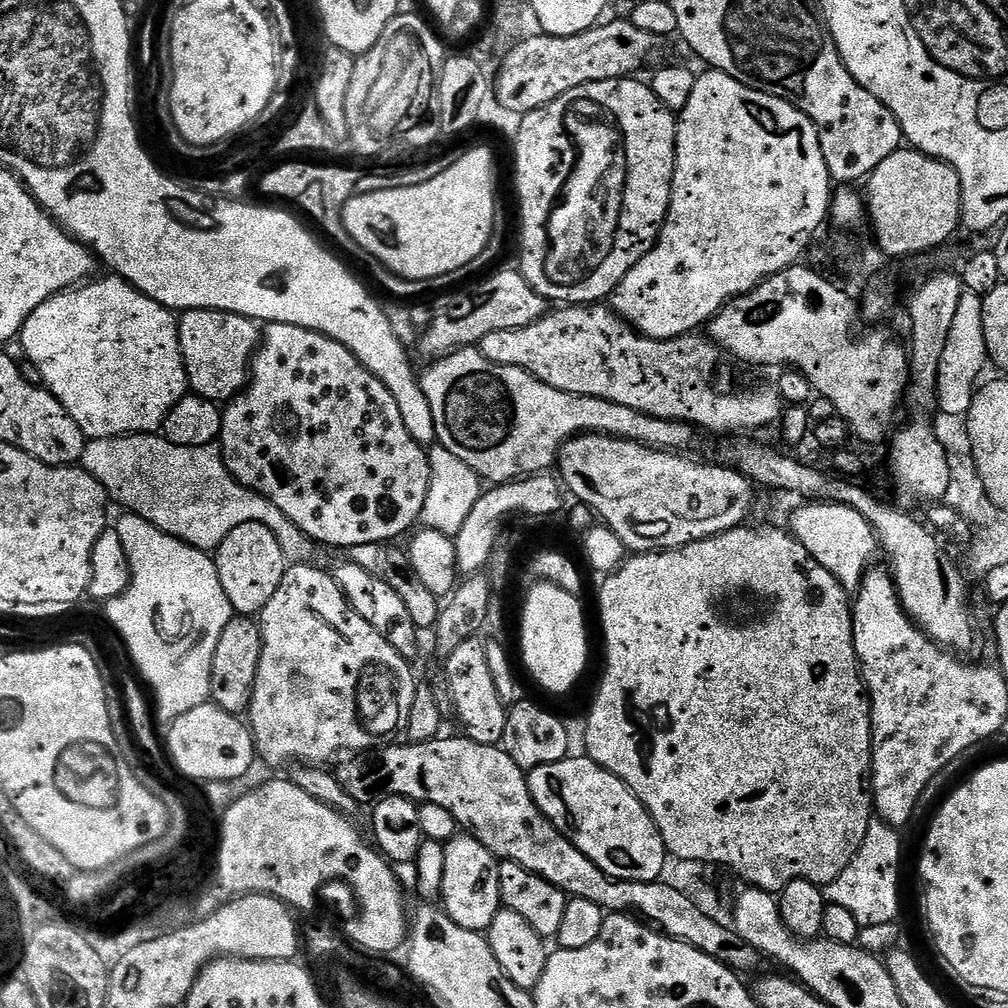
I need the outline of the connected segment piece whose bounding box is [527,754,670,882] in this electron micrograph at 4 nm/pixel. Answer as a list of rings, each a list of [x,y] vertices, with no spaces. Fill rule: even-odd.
[[[572,754],[562,762],[531,769],[527,777],[532,801],[540,807],[541,814],[603,872],[630,882],[654,882],[663,877],[664,863],[669,863],[670,857],[662,842],[662,834],[646,806],[642,806],[640,799],[617,776],[589,760],[587,755]]]

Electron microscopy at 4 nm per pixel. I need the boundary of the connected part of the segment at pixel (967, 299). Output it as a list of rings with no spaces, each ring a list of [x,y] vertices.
[[[965,291],[959,298],[957,311],[947,334],[946,346],[942,350],[942,360],[939,363],[936,379],[936,402],[940,404],[939,411],[943,414],[966,416],[984,364],[987,365],[985,336],[982,330],[983,297]]]

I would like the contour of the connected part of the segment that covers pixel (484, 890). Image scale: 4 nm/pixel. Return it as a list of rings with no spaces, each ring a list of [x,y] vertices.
[[[458,834],[454,839],[444,844],[445,865],[443,867],[442,884],[439,899],[442,902],[442,908],[448,916],[468,931],[476,933],[487,933],[490,922],[501,910],[500,902],[500,883],[498,874],[500,873],[501,861],[482,842],[478,842],[475,836],[471,834]]]

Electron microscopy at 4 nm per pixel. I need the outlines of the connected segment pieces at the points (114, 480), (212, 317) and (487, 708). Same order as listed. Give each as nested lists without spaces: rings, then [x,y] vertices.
[[[137,434],[134,436],[115,436],[114,438],[98,438],[97,440],[88,440],[84,446],[84,453],[80,459],[79,467],[88,472],[103,488],[108,491],[109,497],[113,501],[120,500],[120,504],[133,516],[141,516],[146,518],[146,522],[150,522],[158,530],[162,530],[166,534],[170,534],[174,538],[178,538],[182,542],[186,542],[190,546],[200,548],[203,552],[212,554],[219,548],[220,543],[226,538],[226,534],[230,534],[230,530],[234,530],[238,526],[246,526],[246,522],[258,522],[262,526],[266,526],[278,538],[278,542],[282,546],[285,557],[292,562],[308,562],[313,558],[312,548],[313,541],[309,540],[302,530],[298,530],[298,526],[294,526],[294,522],[290,522],[290,518],[286,518],[286,514],[282,514],[282,510],[278,510],[278,506],[274,506],[274,502],[270,502],[262,494],[258,494],[254,490],[250,490],[246,486],[242,486],[232,477],[230,470],[226,466],[221,449],[216,444],[207,444],[206,446],[198,446],[191,448],[190,446],[174,446],[170,441],[165,440],[160,434]]]
[[[194,308],[179,317],[178,327],[189,389],[197,396],[217,402],[239,396],[247,385],[252,357],[262,339],[257,321],[233,312]]]
[[[473,638],[462,642],[460,646],[455,647],[454,652],[448,656],[444,672],[448,684],[449,696],[453,700],[455,708],[455,719],[460,720],[463,735],[469,740],[479,744],[499,745],[506,734],[506,718],[508,717],[508,708],[506,701],[498,694],[498,686],[494,686],[494,674],[490,674],[490,662],[486,658],[485,641],[480,638]]]

